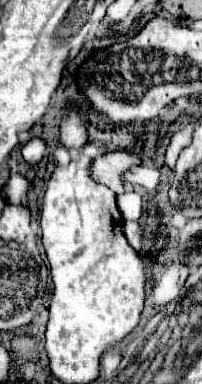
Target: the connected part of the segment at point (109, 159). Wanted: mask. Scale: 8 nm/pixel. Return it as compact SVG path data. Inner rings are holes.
M126 151L120 153L104 153L92 159L90 163L90 175L94 177L94 181L110 187L116 195L124 193L120 175L126 173L132 165L138 165L140 159L136 155L130 155Z

